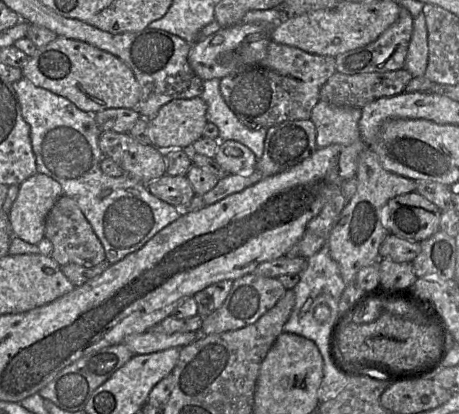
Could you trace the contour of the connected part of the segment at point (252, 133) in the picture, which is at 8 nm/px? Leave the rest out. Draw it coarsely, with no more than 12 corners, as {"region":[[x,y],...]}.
{"region":[[220,79],[203,81],[200,96],[219,141],[248,147],[259,160],[268,128],[250,129],[230,110]]}

